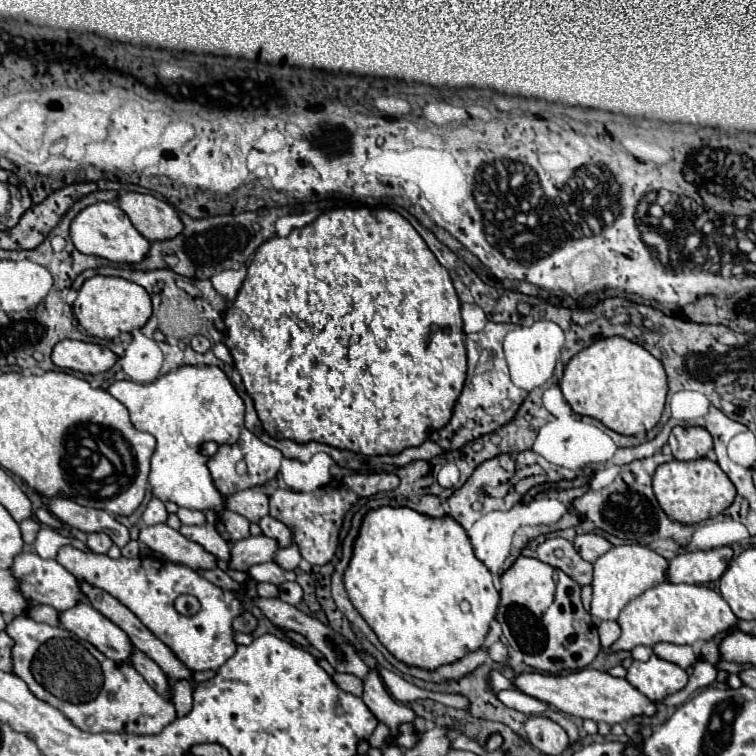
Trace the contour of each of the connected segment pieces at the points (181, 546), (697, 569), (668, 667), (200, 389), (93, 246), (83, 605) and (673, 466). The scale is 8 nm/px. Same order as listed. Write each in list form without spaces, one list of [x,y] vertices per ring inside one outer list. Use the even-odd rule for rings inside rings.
[[[168,525],[143,526],[140,541],[152,551],[160,553],[166,561],[182,563],[190,569],[212,569],[216,567],[216,557],[206,553],[200,545],[188,541],[178,531]]]
[[[730,547],[682,553],[670,559],[670,569],[666,569],[666,577],[670,577],[670,583],[714,583],[726,571],[732,555],[734,553]]]
[[[652,655],[646,663],[632,661],[626,681],[630,681],[630,685],[644,693],[650,701],[658,703],[668,695],[684,689],[688,683],[688,675],[678,665]]]
[[[180,367],[158,377],[152,383],[140,385],[134,381],[116,381],[110,385],[110,395],[116,397],[122,405],[126,405],[130,413],[130,421],[136,429],[146,431],[156,437],[156,451],[152,455],[152,471],[150,471],[150,489],[152,495],[164,503],[172,501],[178,507],[198,509],[198,511],[214,511],[216,515],[224,509],[224,499],[216,491],[210,471],[206,467],[206,457],[198,453],[200,443],[216,441],[216,443],[236,443],[240,429],[244,427],[244,403],[232,387],[230,379],[218,367]]]
[[[94,203],[82,209],[70,225],[70,239],[80,253],[104,257],[118,265],[134,265],[142,261],[142,257],[146,257],[146,253],[150,251],[150,241],[146,241],[136,231],[130,217],[122,213],[118,203]]]
[[[80,601],[74,609],[68,609],[60,615],[62,625],[78,635],[82,641],[92,643],[100,653],[104,653],[110,661],[116,665],[130,665],[126,657],[130,657],[130,645],[132,641],[114,625],[112,621],[106,621],[98,609],[94,609],[88,601]]]
[[[710,459],[698,461],[670,461],[656,469],[654,473],[654,495],[662,507],[662,511],[678,523],[690,525],[700,523],[704,519],[712,519],[728,509],[736,497],[736,489],[728,475],[718,467],[718,463]]]

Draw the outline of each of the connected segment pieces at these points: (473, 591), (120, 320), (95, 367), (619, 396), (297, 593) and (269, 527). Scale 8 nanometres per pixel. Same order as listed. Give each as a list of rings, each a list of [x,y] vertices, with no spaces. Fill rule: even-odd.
[[[380,507],[380,509],[374,509],[374,511],[368,511],[366,513],[364,523],[362,523],[362,529],[360,529],[360,535],[354,541],[352,561],[350,561],[350,565],[348,565],[348,569],[344,573],[344,587],[348,591],[348,597],[350,597],[352,605],[354,605],[354,609],[358,609],[358,613],[364,617],[364,621],[372,627],[372,631],[380,639],[380,643],[398,661],[402,661],[402,663],[406,663],[410,667],[420,667],[420,669],[428,669],[428,671],[436,671],[442,665],[456,663],[466,653],[472,653],[472,651],[480,649],[482,643],[484,643],[484,639],[486,639],[486,635],[488,635],[488,631],[490,631],[490,623],[496,617],[496,609],[498,609],[498,601],[500,601],[500,595],[498,595],[498,591],[492,585],[492,575],[486,569],[486,565],[482,565],[482,561],[476,559],[466,531],[452,517],[430,519],[430,517],[424,517],[424,515],[420,515],[420,513],[416,513],[416,511],[408,509],[408,507]],[[464,601],[470,605],[468,611],[462,611],[460,609],[460,603],[464,603]]]
[[[102,275],[88,279],[78,289],[78,297],[72,309],[78,323],[88,331],[88,335],[98,339],[114,339],[120,333],[142,329],[152,315],[150,295],[144,291],[144,287],[120,277],[102,277]]]
[[[60,341],[52,351],[52,363],[60,369],[70,369],[78,373],[96,375],[102,371],[108,371],[116,363],[116,355],[100,347],[96,343],[84,343],[84,341]]]
[[[624,337],[598,339],[574,355],[564,369],[560,389],[574,413],[598,419],[620,435],[650,431],[660,421],[668,393],[662,363]]]
[[[286,581],[282,587],[280,587],[280,599],[284,603],[290,603],[290,605],[298,605],[303,598],[303,590],[300,589],[298,583],[290,583]]]
[[[264,517],[258,525],[266,537],[278,541],[278,547],[290,547],[292,545],[292,533],[284,523],[280,523],[272,517]]]

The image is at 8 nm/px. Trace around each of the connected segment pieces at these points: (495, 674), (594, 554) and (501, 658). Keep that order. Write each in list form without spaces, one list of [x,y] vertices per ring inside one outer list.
[[[493,670],[490,673],[491,682],[493,683],[493,691],[499,692],[501,690],[516,690],[512,682],[507,679],[500,672]]]
[[[590,533],[590,535],[578,535],[576,539],[574,539],[574,549],[580,553],[580,557],[584,559],[584,561],[588,561],[588,563],[594,563],[600,555],[604,555],[608,549],[610,549],[612,545],[604,539],[604,537],[600,537],[600,535],[594,535],[594,533]]]
[[[496,641],[496,643],[488,649],[488,655],[490,655],[492,661],[496,661],[496,663],[504,663],[506,657],[508,657],[508,649],[506,649],[506,645],[504,645],[502,641]]]

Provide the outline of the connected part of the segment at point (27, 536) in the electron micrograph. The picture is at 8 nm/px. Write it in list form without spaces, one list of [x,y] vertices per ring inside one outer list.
[[[26,519],[26,521],[20,523],[20,529],[22,529],[22,539],[24,539],[26,543],[34,543],[34,537],[36,537],[40,525],[38,525],[34,519]]]

